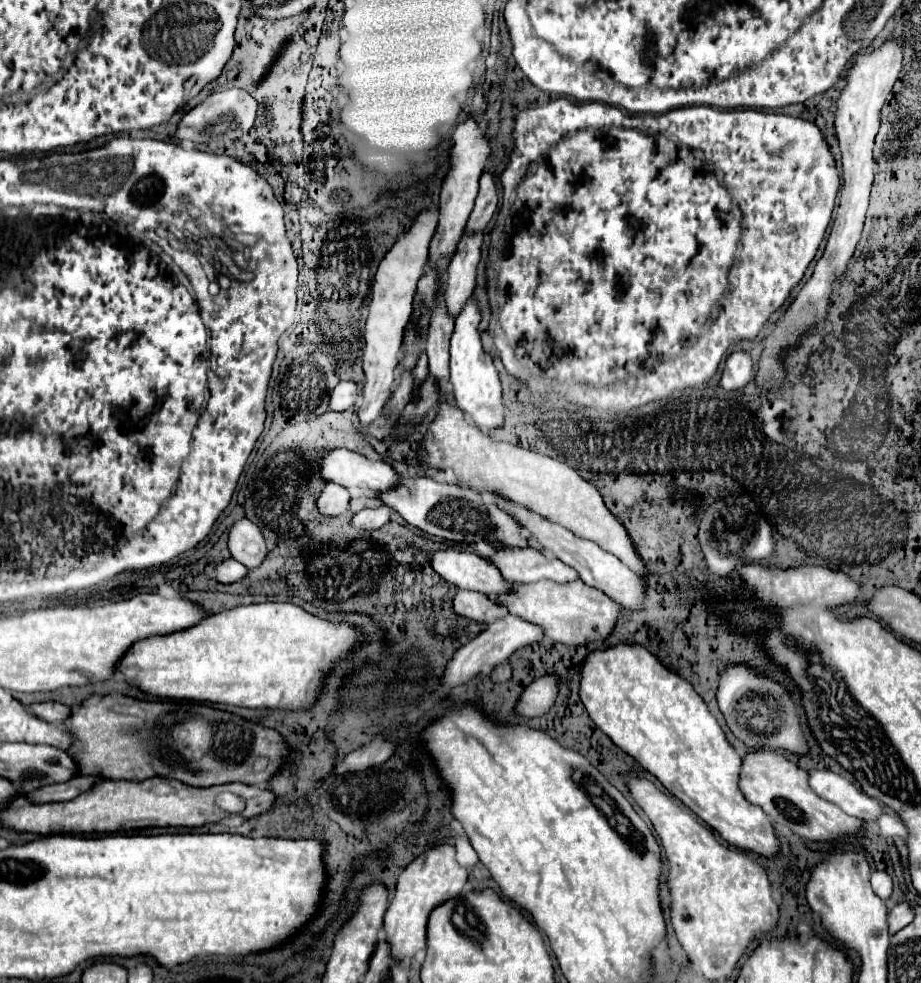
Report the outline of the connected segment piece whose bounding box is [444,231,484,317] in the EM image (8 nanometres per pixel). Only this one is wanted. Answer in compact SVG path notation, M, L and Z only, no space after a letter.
M464 231L460 243L448 263L448 277L446 277L446 305L448 311L456 317L466 303L468 295L474 291L476 285L476 267L480 261L482 251L482 231L468 233Z

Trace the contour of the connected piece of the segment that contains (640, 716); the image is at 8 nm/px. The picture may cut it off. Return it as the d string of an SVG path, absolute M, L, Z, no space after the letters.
M620 643L616 647L598 649L584 657L580 665L580 701L584 703L590 719L628 755L632 755L646 771L650 771L674 797L678 797L686 807L690 807L702 821L720 833L720 837L746 851L756 851L766 857L776 857L780 843L776 839L774 827L768 815L748 803L738 791L738 775L742 759L726 741L724 731L718 721L708 711L706 703L690 681L670 671L662 661L652 655L646 647L638 643Z

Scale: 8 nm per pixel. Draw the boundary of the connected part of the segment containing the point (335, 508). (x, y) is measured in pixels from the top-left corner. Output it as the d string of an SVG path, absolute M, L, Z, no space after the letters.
M328 483L318 497L318 511L326 517L336 517L348 509L348 501L350 501L350 495L344 487Z

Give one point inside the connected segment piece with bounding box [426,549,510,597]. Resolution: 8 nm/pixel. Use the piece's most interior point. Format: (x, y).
(466, 570)

